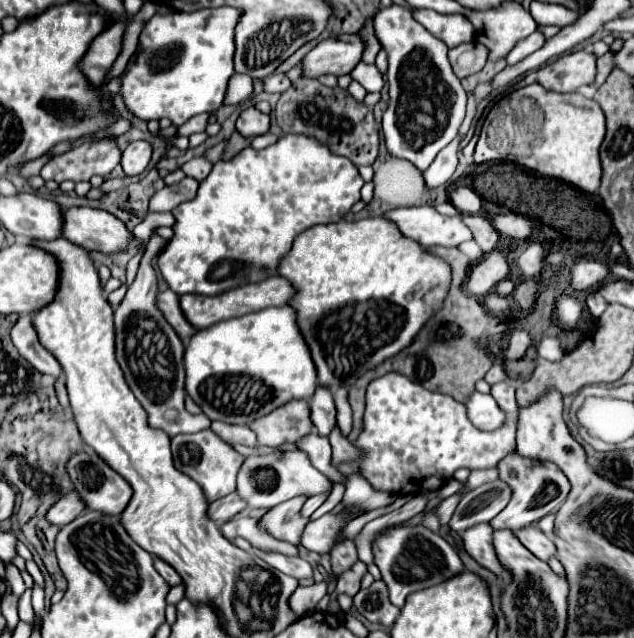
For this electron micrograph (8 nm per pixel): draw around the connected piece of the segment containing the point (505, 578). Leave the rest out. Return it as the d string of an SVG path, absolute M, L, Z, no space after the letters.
M480 523L472 529L466 529L462 533L462 543L464 543L464 549L466 553L476 561L480 563L482 567L490 569L504 585L508 585L510 581L510 571L504 569L494 553L494 545L492 545L492 527L490 523Z

